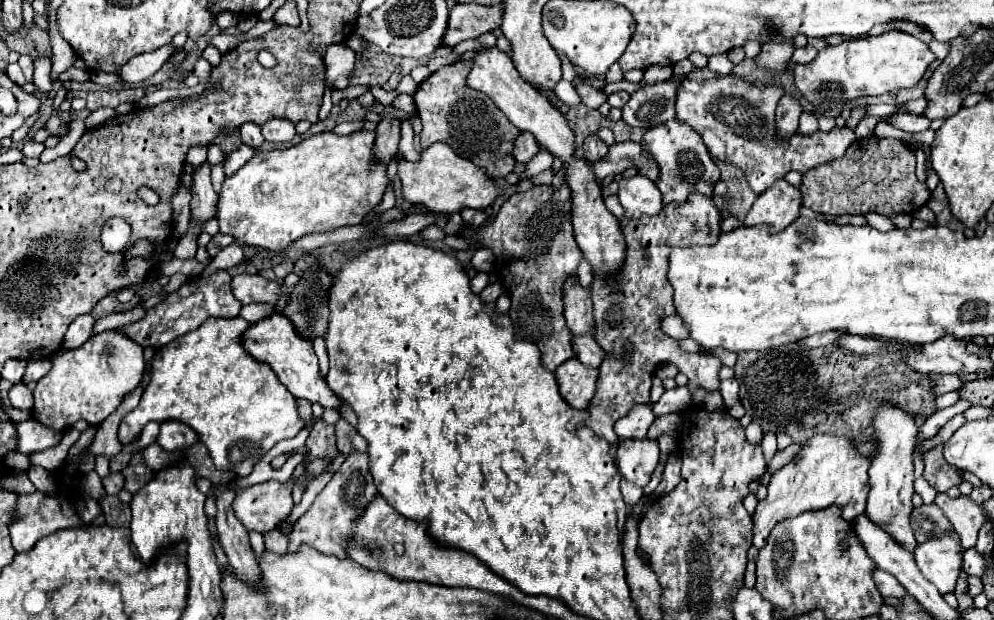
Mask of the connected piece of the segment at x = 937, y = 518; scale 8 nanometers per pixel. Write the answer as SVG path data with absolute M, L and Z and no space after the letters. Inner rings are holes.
M923 504L919 508L913 508L909 520L911 520L911 528L915 532L917 544L923 544L925 540L943 536L945 532L953 530L953 526L945 518L945 514L935 504L929 504L929 506Z

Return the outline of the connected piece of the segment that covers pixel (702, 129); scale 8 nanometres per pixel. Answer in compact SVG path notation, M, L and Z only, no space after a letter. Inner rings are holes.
M735 76L711 78L711 80L689 80L679 86L677 92L677 120L689 124L701 134L711 156L739 166L751 190L755 194L765 192L775 180L783 178L787 172L797 170L805 174L807 170L837 160L855 142L855 134L849 128L833 128L831 132L815 132L811 136L793 134L791 140L775 140L775 106L783 96L781 88L749 84Z

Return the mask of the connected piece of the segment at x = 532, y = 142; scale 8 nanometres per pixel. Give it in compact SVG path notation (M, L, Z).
M521 132L513 144L513 156L517 162L525 164L527 160L531 160L535 154L537 154L537 140L533 134L529 132Z

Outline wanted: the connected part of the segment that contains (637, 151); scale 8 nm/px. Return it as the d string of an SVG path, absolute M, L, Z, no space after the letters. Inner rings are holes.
M615 142L609 146L609 156L605 160L591 162L597 184L601 184L601 180L605 176L621 174L623 170L627 170L631 166L635 166L639 170L639 174L643 174L651 180L657 180L657 176L659 176L657 164L651 160L651 156L647 152L643 152L641 144L635 144L635 142Z

